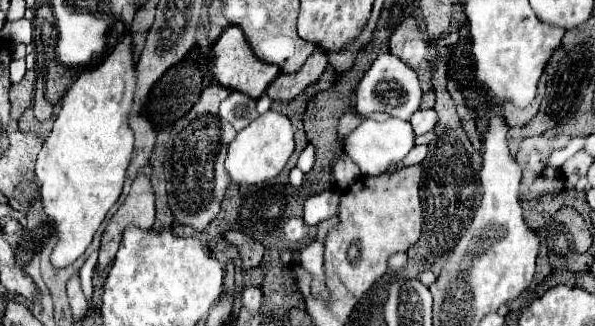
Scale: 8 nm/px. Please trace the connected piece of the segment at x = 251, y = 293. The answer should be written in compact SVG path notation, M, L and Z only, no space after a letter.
M251 285L251 287L245 287L243 289L243 305L245 307L251 307L251 309L259 309L261 307L261 301L263 301L263 291L261 291L261 285Z

